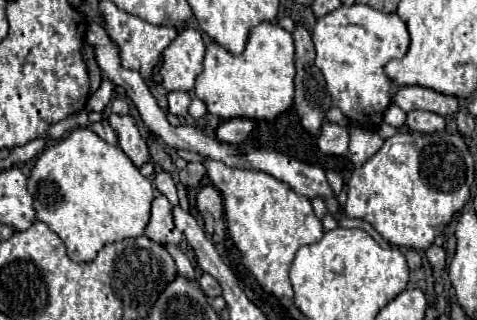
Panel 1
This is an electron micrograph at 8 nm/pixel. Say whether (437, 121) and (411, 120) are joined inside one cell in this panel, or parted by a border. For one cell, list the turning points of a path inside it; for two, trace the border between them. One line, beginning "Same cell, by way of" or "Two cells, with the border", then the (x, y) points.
Same cell, by way of (413, 125)

